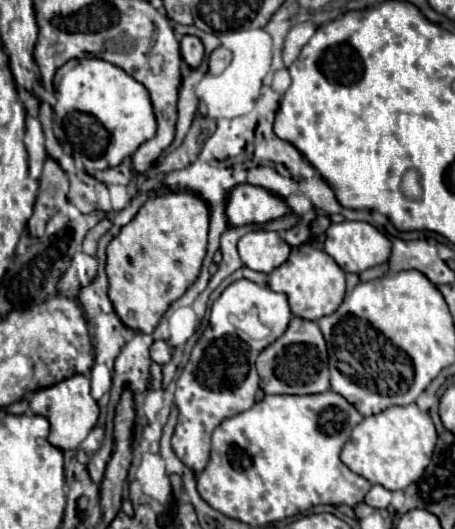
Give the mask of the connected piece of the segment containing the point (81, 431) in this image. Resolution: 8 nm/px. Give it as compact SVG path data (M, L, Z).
M82 374L66 378L58 384L52 384L44 390L36 390L30 394L30 410L32 414L40 414L50 422L48 442L60 450L74 450L80 442L92 432L98 422L98 404L90 394L90 380Z

